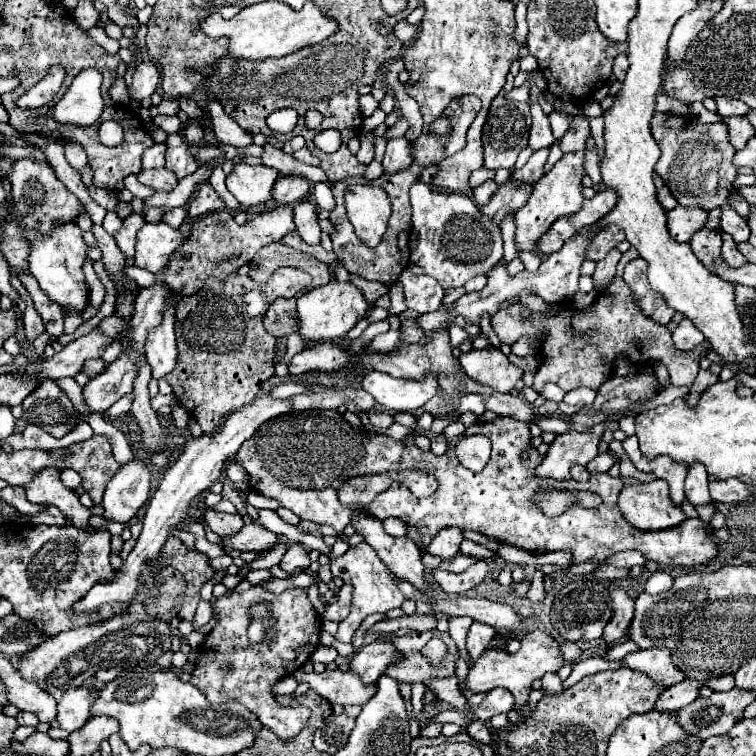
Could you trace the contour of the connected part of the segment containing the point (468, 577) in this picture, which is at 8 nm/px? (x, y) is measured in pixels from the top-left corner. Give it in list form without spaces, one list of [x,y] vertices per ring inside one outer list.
[[[495,554],[495,556],[491,556],[489,560],[479,560],[479,562],[475,562],[473,566],[469,566],[469,568],[467,568],[465,572],[461,572],[461,574],[453,574],[453,572],[447,572],[447,570],[437,568],[437,570],[435,570],[435,580],[437,580],[439,586],[441,586],[445,592],[449,592],[449,594],[465,592],[465,590],[477,586],[477,584],[485,578],[485,574],[489,572],[489,568],[491,568],[493,564],[501,564],[501,562],[503,562],[501,556]]]

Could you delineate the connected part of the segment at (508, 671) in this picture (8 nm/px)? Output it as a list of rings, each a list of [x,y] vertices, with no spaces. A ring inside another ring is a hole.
[[[533,630],[521,638],[521,648],[517,654],[509,654],[507,650],[485,650],[479,656],[479,660],[471,666],[465,686],[473,692],[491,692],[493,688],[503,686],[513,694],[515,706],[523,706],[529,698],[531,682],[541,678],[545,672],[559,672],[563,664],[565,662],[559,642],[541,630]]]

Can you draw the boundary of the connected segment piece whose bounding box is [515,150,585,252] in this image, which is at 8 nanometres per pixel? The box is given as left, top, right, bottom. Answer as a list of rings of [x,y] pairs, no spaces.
[[[585,150],[567,152],[547,174],[543,174],[533,184],[533,190],[531,190],[531,196],[529,196],[527,204],[521,210],[515,212],[515,226],[517,226],[515,242],[517,242],[517,248],[533,252],[539,236],[545,234],[559,216],[575,214],[577,210],[581,209],[583,200],[585,200],[583,198],[583,184],[581,184],[583,174],[585,174]]]

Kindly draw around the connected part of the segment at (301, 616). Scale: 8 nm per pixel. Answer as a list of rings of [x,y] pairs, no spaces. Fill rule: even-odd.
[[[253,586],[241,594],[225,594],[215,602],[215,612],[219,616],[217,626],[207,634],[201,644],[201,656],[195,664],[190,682],[203,690],[211,704],[239,702],[251,710],[263,726],[267,726],[279,740],[291,740],[309,720],[309,708],[293,706],[285,708],[273,700],[271,686],[301,668],[313,650],[319,646],[321,636],[321,618],[311,606],[307,592],[301,588],[291,588],[281,594],[268,592],[263,586]],[[269,602],[271,615],[275,618],[273,640],[269,644],[251,646],[247,640],[249,626],[249,604]]]

